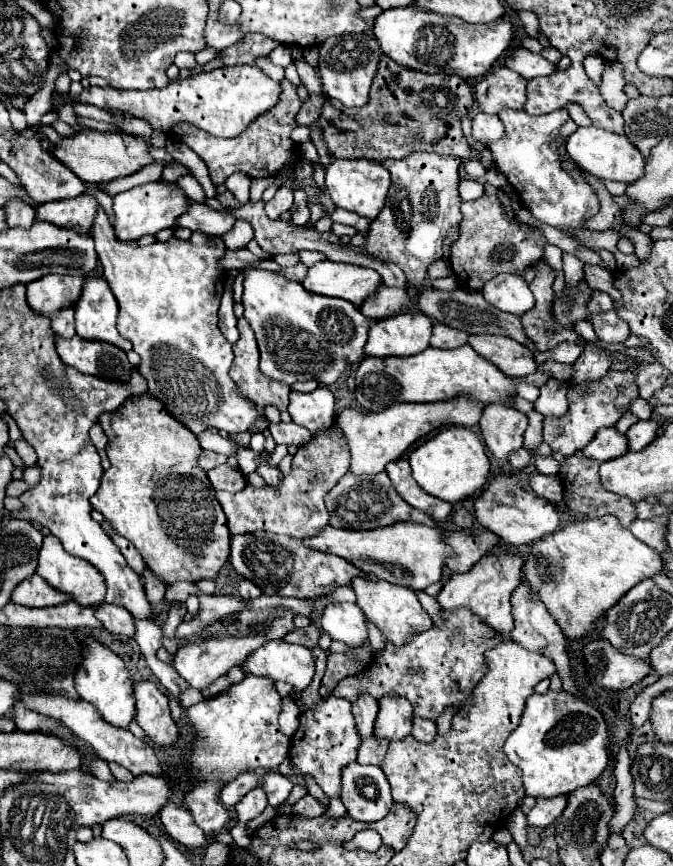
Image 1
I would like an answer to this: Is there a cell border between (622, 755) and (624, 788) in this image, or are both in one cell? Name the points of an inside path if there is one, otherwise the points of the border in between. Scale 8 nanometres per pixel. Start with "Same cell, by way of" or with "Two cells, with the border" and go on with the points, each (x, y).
Same cell, by way of (622, 772)

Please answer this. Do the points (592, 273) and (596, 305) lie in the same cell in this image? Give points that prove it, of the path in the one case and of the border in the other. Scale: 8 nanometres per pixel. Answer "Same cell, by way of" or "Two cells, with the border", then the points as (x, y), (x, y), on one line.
Two cells, with the border (594, 291), (606, 292), (607, 294), (609, 294), (609, 296), (613, 299), (615, 308)

